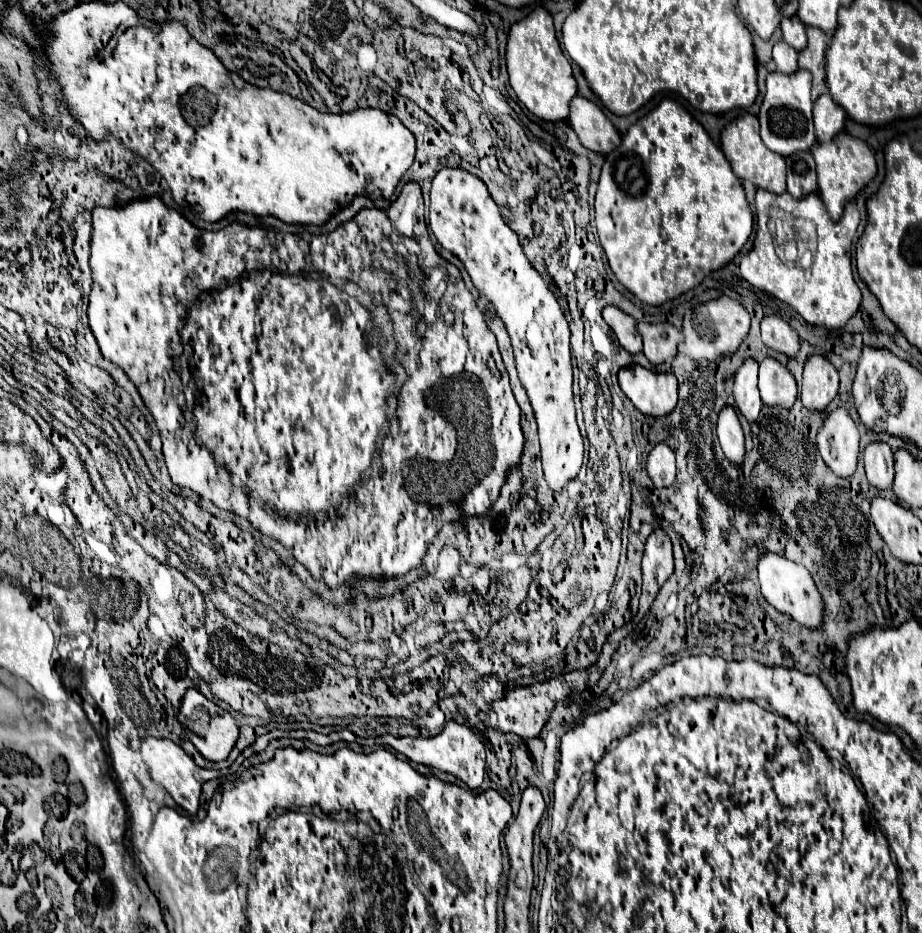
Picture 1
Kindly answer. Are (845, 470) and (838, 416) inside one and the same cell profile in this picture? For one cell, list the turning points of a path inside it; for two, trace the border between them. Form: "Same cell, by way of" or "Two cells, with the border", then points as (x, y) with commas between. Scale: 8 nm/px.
Same cell, by way of (839, 443)

